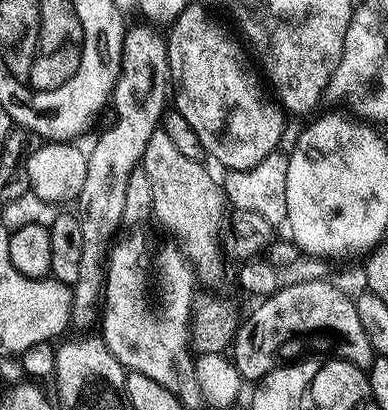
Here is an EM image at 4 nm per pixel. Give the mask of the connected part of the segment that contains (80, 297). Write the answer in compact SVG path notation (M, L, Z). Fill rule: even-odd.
M131 24L127 28L126 38L122 40L122 70L118 73L112 94L114 125L108 126L99 135L98 142L86 153L88 176L84 179L84 191L76 198L84 235L84 251L80 255L80 279L72 287L72 321L75 326L90 325L93 321L95 324L99 316L104 260L111 238L119 232L118 225L123 224L124 190L128 187L128 175L141 166L148 139L159 132L167 112L166 105L168 109L168 90L172 82L166 38L163 30L153 29L158 27L150 25Z

